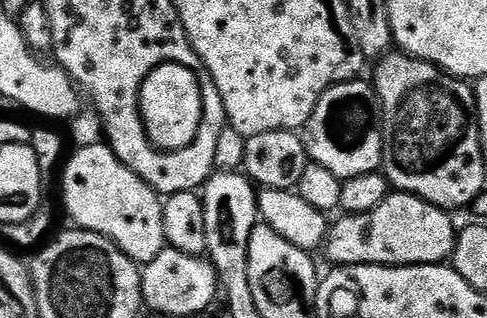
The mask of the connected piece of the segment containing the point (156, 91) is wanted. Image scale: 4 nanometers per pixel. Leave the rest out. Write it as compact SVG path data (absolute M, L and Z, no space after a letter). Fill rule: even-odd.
M162 62L155 72L144 79L144 85L140 91L140 117L146 128L146 138L159 151L167 157L186 150L198 136L198 126L202 126L202 86L194 70L190 66L182 66L182 62Z

